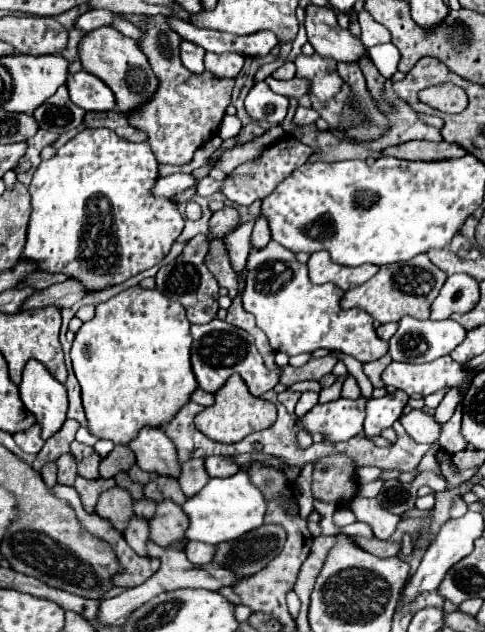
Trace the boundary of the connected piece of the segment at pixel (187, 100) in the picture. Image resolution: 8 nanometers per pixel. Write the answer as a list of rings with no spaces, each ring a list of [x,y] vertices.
[[[149,16],[149,20],[155,20],[155,24],[143,30],[143,40],[139,40],[139,46],[149,58],[153,72],[159,76],[159,90],[143,108],[127,114],[127,120],[131,126],[149,134],[149,146],[159,164],[187,164],[191,162],[195,150],[215,136],[231,102],[235,80],[217,78],[206,70],[203,74],[193,74],[183,68],[179,60],[181,36],[175,36],[171,28],[163,28],[165,16]]]

